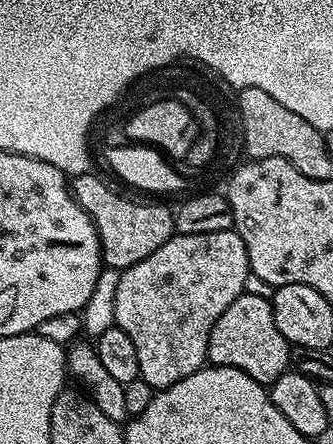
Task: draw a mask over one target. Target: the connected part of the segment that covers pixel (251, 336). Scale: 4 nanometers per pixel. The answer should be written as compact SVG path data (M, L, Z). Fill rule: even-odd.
M241 294L228 308L224 308L224 316L216 320L216 328L212 328L212 336L208 340L208 352L206 353L209 365L212 366L231 366L248 376L252 380L263 384L275 382L282 374L287 373L289 364L292 362L292 347L289 342L280 336L280 328L276 328L274 313L270 307L271 299L264 296Z

